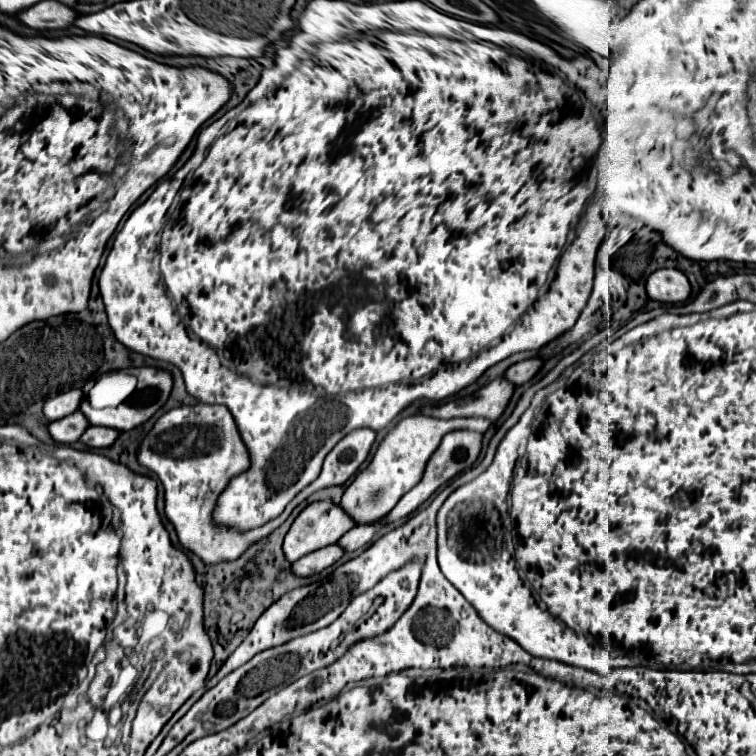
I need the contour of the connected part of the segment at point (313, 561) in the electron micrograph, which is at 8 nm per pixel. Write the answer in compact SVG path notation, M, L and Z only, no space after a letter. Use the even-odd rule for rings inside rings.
M338 544L320 548L318 552L312 552L310 556L304 556L304 558L296 560L296 562L292 564L292 574L294 574L294 576L312 576L312 574L318 574L318 572L322 572L324 568L332 566L334 562L338 562L342 554L344 554L344 552L338 548Z

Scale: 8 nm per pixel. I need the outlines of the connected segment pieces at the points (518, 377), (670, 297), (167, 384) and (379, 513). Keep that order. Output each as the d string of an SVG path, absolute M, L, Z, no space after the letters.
M538 358L522 360L522 362L514 364L514 366L510 366L510 368L504 372L504 378L506 378L508 382L512 382L514 386L522 386L524 382L528 382L528 380L538 372L540 366L542 366L542 360L538 360Z
M662 268L650 274L646 282L646 294L656 302L684 302L690 296L690 282L680 270Z
M142 366L142 368L128 368L128 370L122 370L126 374L132 374L136 376L138 380L138 386L136 390L130 394L128 400L124 400L122 404L118 404L116 408L102 408L102 410L96 410L92 408L90 404L90 398L88 398L88 392L90 392L90 382L82 388L84 390L84 400L80 404L80 412L86 416L86 420L90 422L90 426L106 426L106 428L114 428L118 432L124 432L124 430L132 430L140 424L144 424L158 408L164 406L164 402L168 400L170 396L170 390L172 390L172 376L164 370L158 370L158 368L148 368L148 366Z
M408 416L400 420L382 440L378 446L372 462L362 470L352 484L344 490L340 508L354 520L356 526L360 524L372 524L386 516L396 502L418 484L418 478L422 478L426 460L434 454L438 448L442 436L452 430L472 430L472 432L486 432L490 426L490 420L474 420L474 418L454 418L454 420L438 420L430 416Z

